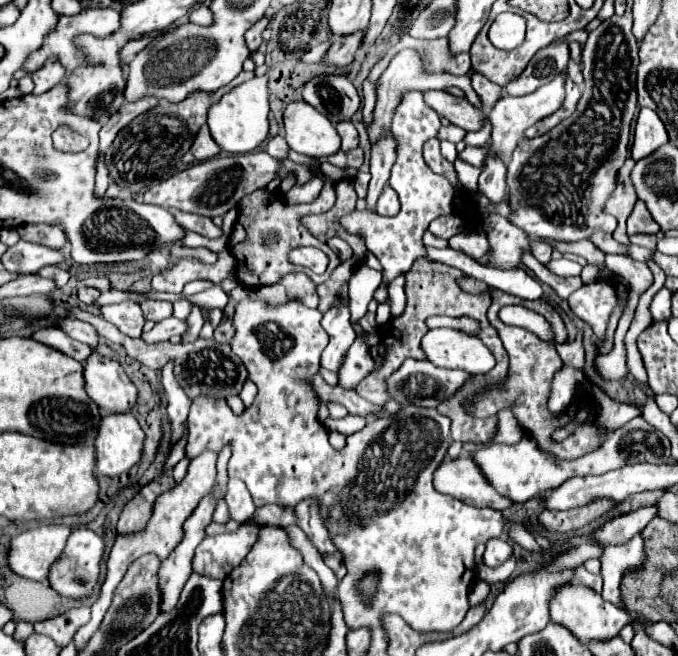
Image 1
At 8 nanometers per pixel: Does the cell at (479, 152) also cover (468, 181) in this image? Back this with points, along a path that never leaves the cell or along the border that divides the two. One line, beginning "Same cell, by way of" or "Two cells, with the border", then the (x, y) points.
Two cells, with the border (458, 158), (463, 159), (463, 161), (467, 161), (467, 163), (470, 163), (475, 167), (482, 168)

